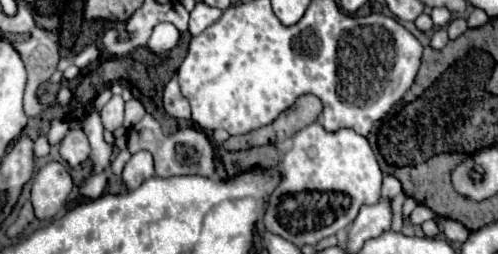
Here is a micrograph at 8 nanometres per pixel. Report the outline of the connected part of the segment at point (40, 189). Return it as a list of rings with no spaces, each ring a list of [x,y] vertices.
[[[47,163],[39,169],[31,187],[31,203],[37,219],[53,219],[73,189],[71,175],[61,163]]]

